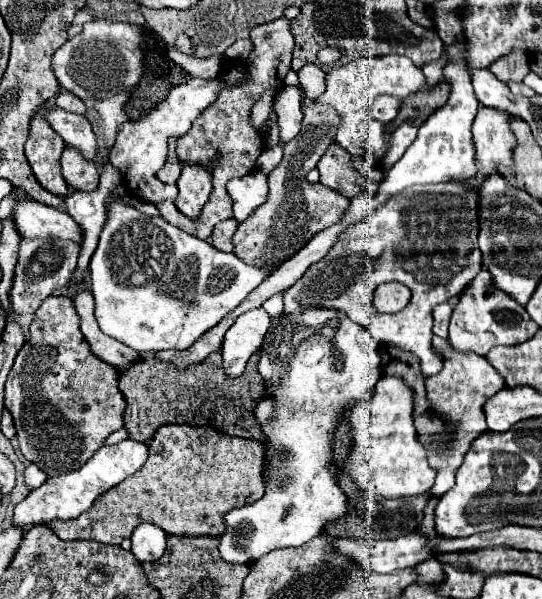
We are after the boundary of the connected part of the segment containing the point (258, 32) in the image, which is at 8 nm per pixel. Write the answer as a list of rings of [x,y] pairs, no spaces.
[[[279,17],[271,23],[263,23],[251,31],[253,53],[250,53],[246,68],[249,80],[223,89],[217,99],[205,109],[191,125],[191,129],[177,139],[177,157],[185,165],[209,165],[213,177],[213,191],[209,201],[203,207],[201,219],[197,221],[197,237],[209,239],[213,227],[219,221],[233,217],[233,201],[225,189],[227,181],[233,177],[245,177],[257,171],[257,157],[267,149],[265,137],[259,129],[251,125],[251,107],[259,101],[259,97],[275,87],[279,91],[283,87],[283,79],[291,69],[291,51],[293,51],[293,35],[289,31],[289,19]]]

